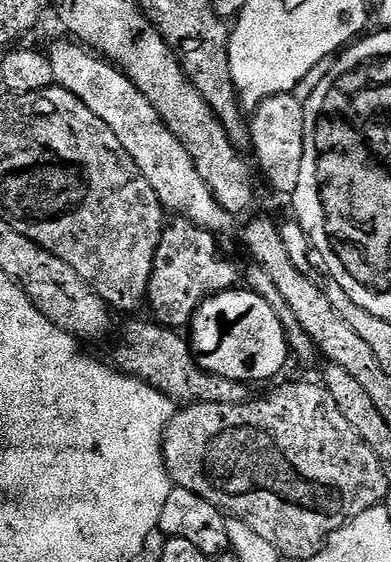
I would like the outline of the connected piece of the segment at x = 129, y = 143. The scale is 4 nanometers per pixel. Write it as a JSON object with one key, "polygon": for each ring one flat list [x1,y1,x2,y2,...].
{"polygon":[[68,42,53,43,47,48,54,84,75,93,75,97,79,97,79,101,83,101,83,105,87,105,87,109,91,109,91,113,95,113,95,117,102,119,111,133,119,137,119,145,123,145,131,161,139,165,139,173,151,181,151,189,155,189,166,212,190,219,204,231,222,233,227,230,231,216,217,204,207,189,207,183,203,177,199,177,199,169,195,169,187,149,183,149,175,133,167,129,147,97,143,97,143,93,139,93,139,89,125,76,124,71,112,62,90,53,76,42]]}

